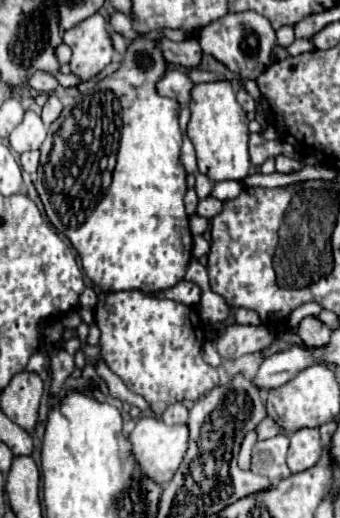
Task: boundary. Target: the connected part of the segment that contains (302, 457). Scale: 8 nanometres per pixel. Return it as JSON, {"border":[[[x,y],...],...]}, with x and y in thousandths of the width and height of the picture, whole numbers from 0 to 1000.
{"border":[[[882,826],[853,846],[847,903],[853,911],[888,911],[918,903],[947,880],[947,857],[935,826]]]}

